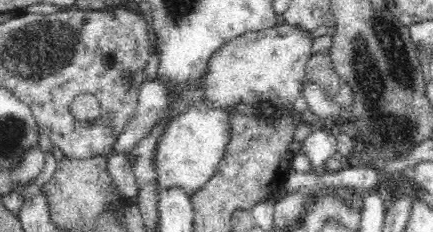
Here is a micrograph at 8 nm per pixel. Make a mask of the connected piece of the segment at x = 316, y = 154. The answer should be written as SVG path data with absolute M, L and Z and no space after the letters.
M327 130L310 132L300 144L297 150L302 152L310 162L310 172L321 174L324 170L324 163L337 152L338 140Z

